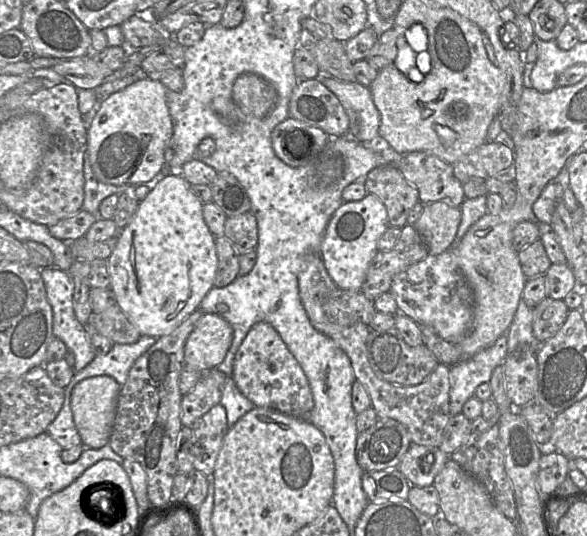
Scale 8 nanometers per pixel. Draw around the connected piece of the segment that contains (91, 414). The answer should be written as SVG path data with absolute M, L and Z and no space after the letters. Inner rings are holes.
M107 375L89 377L74 386L70 404L84 448L99 449L109 443L120 388L121 385Z

